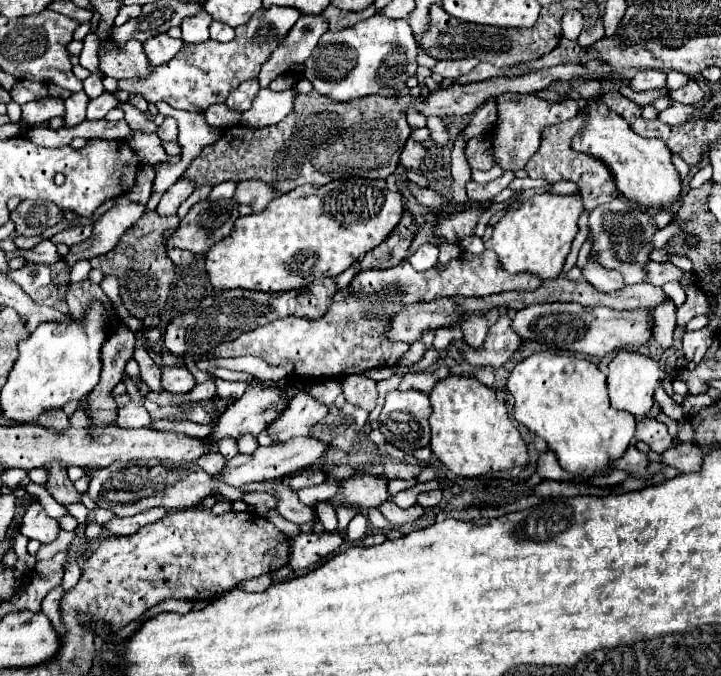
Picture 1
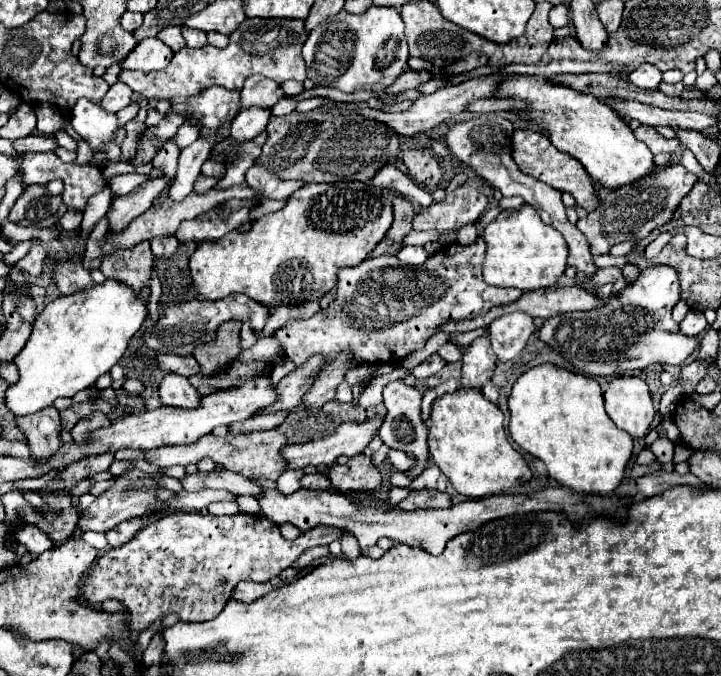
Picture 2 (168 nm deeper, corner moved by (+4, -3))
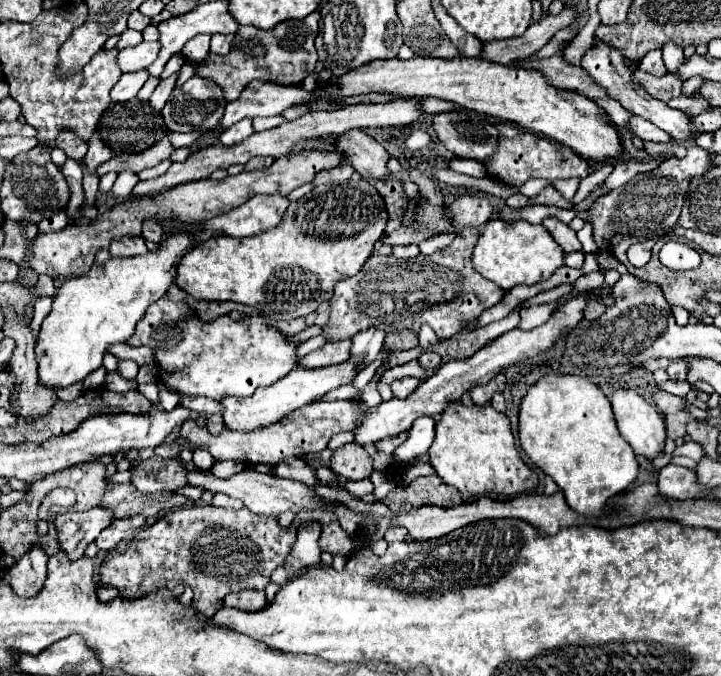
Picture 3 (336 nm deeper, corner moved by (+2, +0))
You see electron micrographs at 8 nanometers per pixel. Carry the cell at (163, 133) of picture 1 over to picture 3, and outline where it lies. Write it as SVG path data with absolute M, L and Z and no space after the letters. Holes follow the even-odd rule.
M126 238L126 240L116 240L110 244L110 256L112 258L130 258L138 254L146 254L146 242L144 238Z

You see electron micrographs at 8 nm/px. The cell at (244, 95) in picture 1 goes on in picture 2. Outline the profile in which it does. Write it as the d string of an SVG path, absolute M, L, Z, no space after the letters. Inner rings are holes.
M206 87L196 99L192 99L192 119L186 121L198 121L202 127L212 127L216 129L224 121L232 121L238 113L240 107L240 93L238 91L228 91L224 87Z

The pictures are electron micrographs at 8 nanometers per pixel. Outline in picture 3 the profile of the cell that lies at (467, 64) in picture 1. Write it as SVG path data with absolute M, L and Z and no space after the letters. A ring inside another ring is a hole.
M564 8L558 16L546 16L546 20L530 24L528 30L518 38L506 38L506 40L492 40L482 44L480 58L492 60L496 64L510 66L516 58L526 58L540 50L558 30L570 26L576 20L578 12L572 8Z

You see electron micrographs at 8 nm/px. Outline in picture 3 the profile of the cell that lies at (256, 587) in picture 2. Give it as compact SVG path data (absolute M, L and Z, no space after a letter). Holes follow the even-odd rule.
M242 590L236 594L228 594L224 598L224 604L246 610L246 612L256 612L266 606L266 594L264 590Z

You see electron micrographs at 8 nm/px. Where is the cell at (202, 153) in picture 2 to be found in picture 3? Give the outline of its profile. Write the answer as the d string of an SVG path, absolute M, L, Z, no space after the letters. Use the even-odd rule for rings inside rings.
M254 80L250 82L238 100L228 102L224 116L218 124L218 128L204 132L198 140L206 142L210 140L216 144L224 130L228 130L232 124L236 124L242 118L256 118L256 116L276 116L282 114L286 108L310 100L310 92L306 92L302 86L282 86L276 82L264 82Z

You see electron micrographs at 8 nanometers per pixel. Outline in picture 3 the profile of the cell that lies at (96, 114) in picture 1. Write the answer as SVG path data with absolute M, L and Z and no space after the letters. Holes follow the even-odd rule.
M140 70L140 72L132 72L132 74L122 74L122 78L118 80L118 84L112 88L110 96L112 96L112 102L116 104L126 104L130 102L138 90L142 88L142 84L148 80L148 72L146 70Z

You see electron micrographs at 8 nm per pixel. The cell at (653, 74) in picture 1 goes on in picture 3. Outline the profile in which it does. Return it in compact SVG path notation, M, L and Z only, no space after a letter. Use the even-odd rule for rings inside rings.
M652 50L652 52L648 52L648 54L640 60L638 70L648 72L648 74L652 74L652 76L664 76L664 74L666 74L666 66L664 66L664 62L662 62L662 50Z

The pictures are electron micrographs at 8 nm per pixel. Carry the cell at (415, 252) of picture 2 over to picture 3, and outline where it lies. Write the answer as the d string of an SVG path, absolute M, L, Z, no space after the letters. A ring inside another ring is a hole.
M410 244L410 246L394 246L394 250L392 250L392 254L396 256L396 258L416 258L418 254L420 254L420 250L418 250L418 246L414 246L414 244Z

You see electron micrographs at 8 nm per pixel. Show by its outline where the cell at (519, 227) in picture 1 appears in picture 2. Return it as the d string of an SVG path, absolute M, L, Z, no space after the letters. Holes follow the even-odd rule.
M530 205L518 211L502 211L498 219L484 227L482 239L486 241L482 279L488 285L534 291L552 287L564 275L568 245L558 231L542 223L538 211Z

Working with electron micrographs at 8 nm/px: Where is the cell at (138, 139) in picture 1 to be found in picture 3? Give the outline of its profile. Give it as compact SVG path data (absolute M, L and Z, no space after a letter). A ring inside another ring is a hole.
M312 12L302 20L286 20L266 32L254 26L240 26L234 36L232 48L226 56L218 56L210 52L206 60L200 60L200 62L184 60L184 62L194 66L196 76L216 82L224 90L224 98L232 102L240 96L242 88L250 80L270 80L270 82L278 82L286 86L300 84L308 74L314 72L314 66L318 60L314 52L316 34L318 34L318 12Z

